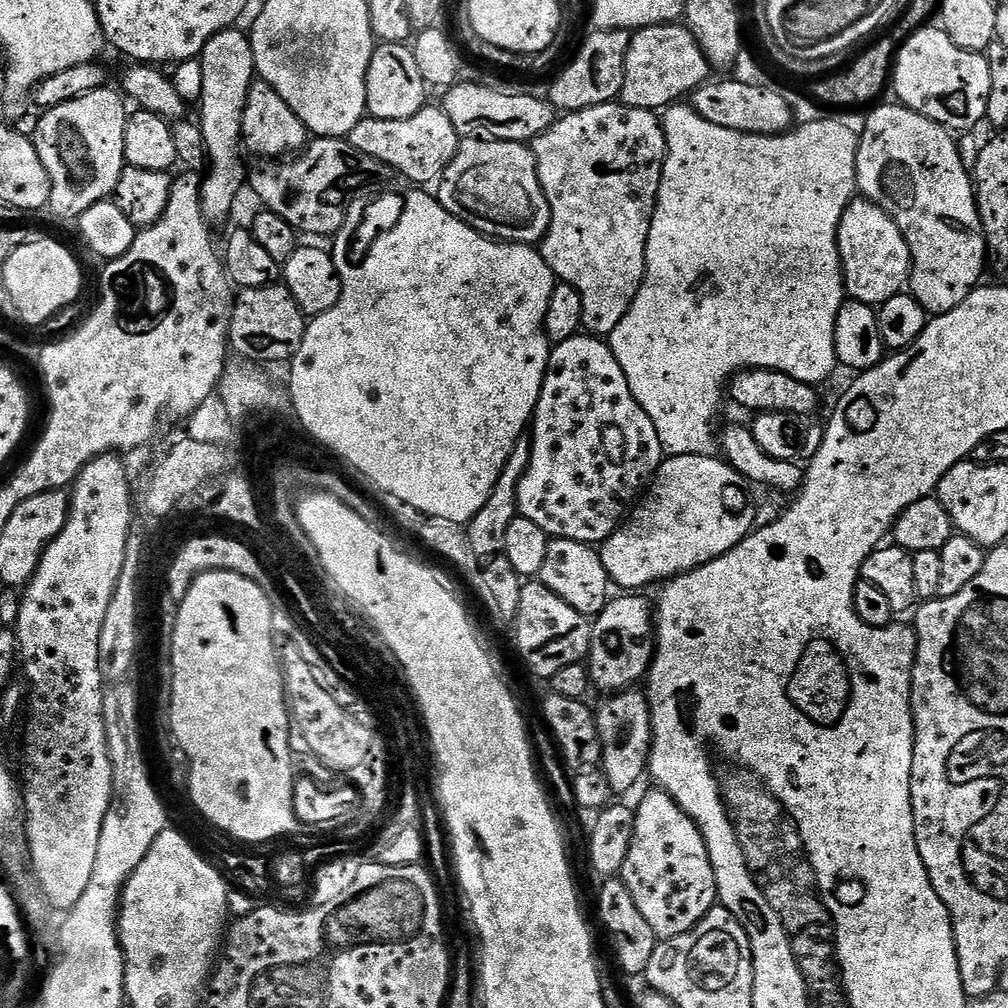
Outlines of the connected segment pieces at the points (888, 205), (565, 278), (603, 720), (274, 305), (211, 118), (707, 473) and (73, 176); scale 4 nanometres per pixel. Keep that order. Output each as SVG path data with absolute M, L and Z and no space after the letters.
M891 102L892 104L884 104L881 103L879 106L881 108L873 107L871 111L872 113L868 116L868 121L864 124L864 132L859 133L860 137L860 145L858 146L858 154L856 155L856 186L859 192L859 195L863 197L865 200L869 200L870 202L874 202L875 204L879 204L880 207L886 210L886 214L890 214L890 218L894 218L894 222L898 226L898 230L902 230L902 234L906 238L906 242L910 246L910 254L912 255L912 270L910 273L910 294L914 297L915 300L919 302L920 305L924 307L925 312L929 314L939 314L942 312L949 312L950 310L954 310L957 306L964 301L964 299L969 296L976 289L976 287L981 283L980 275L984 272L984 260L986 264L986 257L988 256L988 247L986 246L986 242L984 241L984 227L982 226L982 222L980 221L980 215L978 214L978 206L976 205L976 189L974 187L973 177L970 175L970 168L964 165L964 160L960 157L960 148L955 144L952 139L954 139L953 133L949 131L949 129L944 128L938 122L934 122L930 118L926 118L922 114L918 114L917 112L910 111L909 108L905 108L903 104L899 102Z
M623 102L590 106L577 112L561 115L539 138L531 141L530 147L536 159L538 182L546 194L546 202L550 206L550 226L547 234L540 241L538 250L546 262L546 266L550 266L550 270L556 275L557 281L574 286L574 290L578 290L578 298L582 298L583 331L597 338L607 338L611 336L614 326L618 326L618 322L622 322L622 318L626 318L626 310L630 310L630 302L634 302L634 298L642 286L646 266L646 242L658 202L658 190L664 177L664 159L668 153L668 143L664 137L661 117L651 108L631 108L630 105Z
M621 690L609 695L595 709L596 738L600 742L599 767L608 779L613 793L628 792L648 770L648 755L652 749L652 715L647 695L640 690Z
M283 283L268 284L265 288L245 288L235 297L232 317L228 327L228 342L233 353L245 356L245 361L261 360L264 364L276 364L279 360L291 361L306 327L306 317L294 302L290 290Z
M230 27L224 32L214 34L214 38L206 42L206 46L200 51L198 57L202 66L202 94L198 101L198 107L200 107L198 123L202 130L204 144L208 148L208 162L200 185L200 205L204 211L204 217L209 222L226 219L236 204L236 195L242 190L245 191L246 188L246 168L244 172L244 160L240 157L244 139L242 118L246 110L246 98L250 94L257 75L251 39L245 33L243 36L242 33L236 31L235 27Z
M715 455L668 456L661 460L660 469L652 477L642 499L631 509L630 515L611 538L599 545L602 566L606 566L609 581L615 587L617 584L620 590L644 590L640 588L655 580L667 582L673 576L692 572L726 554L754 530L757 505L752 502L751 490L747 478Z
M105 86L82 98L62 102L62 106L47 109L40 116L34 143L50 178L51 211L60 216L78 218L98 201L109 199L125 170L124 135L130 112L124 109L125 97L113 88Z

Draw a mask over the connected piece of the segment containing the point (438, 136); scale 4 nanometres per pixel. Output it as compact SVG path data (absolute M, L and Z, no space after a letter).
M425 106L414 114L414 118L374 118L365 115L363 120L350 130L347 140L354 150L362 150L362 154L370 154L370 158L378 158L393 173L401 172L412 186L432 186L443 176L450 166L454 154L460 149L461 137L454 130L454 122L445 114L443 107Z

